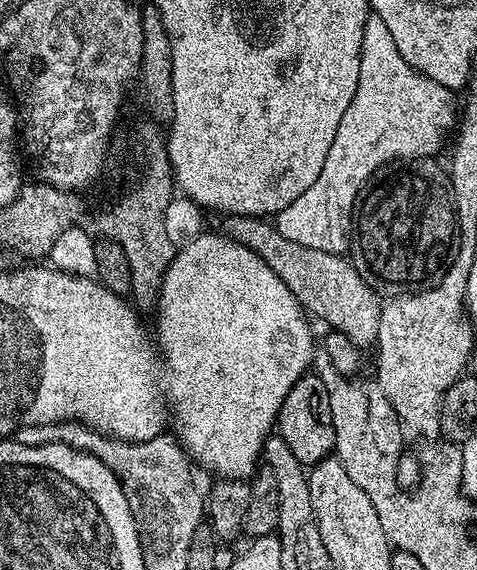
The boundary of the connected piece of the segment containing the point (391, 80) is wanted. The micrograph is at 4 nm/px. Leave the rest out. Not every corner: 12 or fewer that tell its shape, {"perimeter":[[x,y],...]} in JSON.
{"perimeter":[[368,17],[358,92],[318,180],[274,215],[343,255],[381,166],[436,156],[453,91]]}

